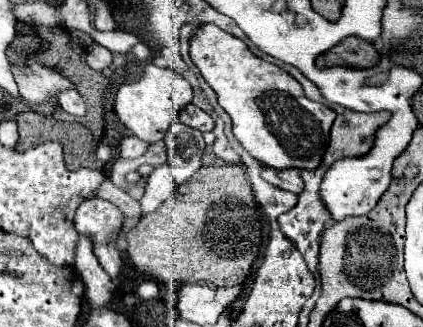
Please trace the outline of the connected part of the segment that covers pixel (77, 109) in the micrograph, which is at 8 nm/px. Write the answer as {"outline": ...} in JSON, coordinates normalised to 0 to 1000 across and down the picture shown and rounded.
{"outline":[[[154,275],[139,287],[139,324],[173,355],[201,355],[201,312],[182,275]]]}

